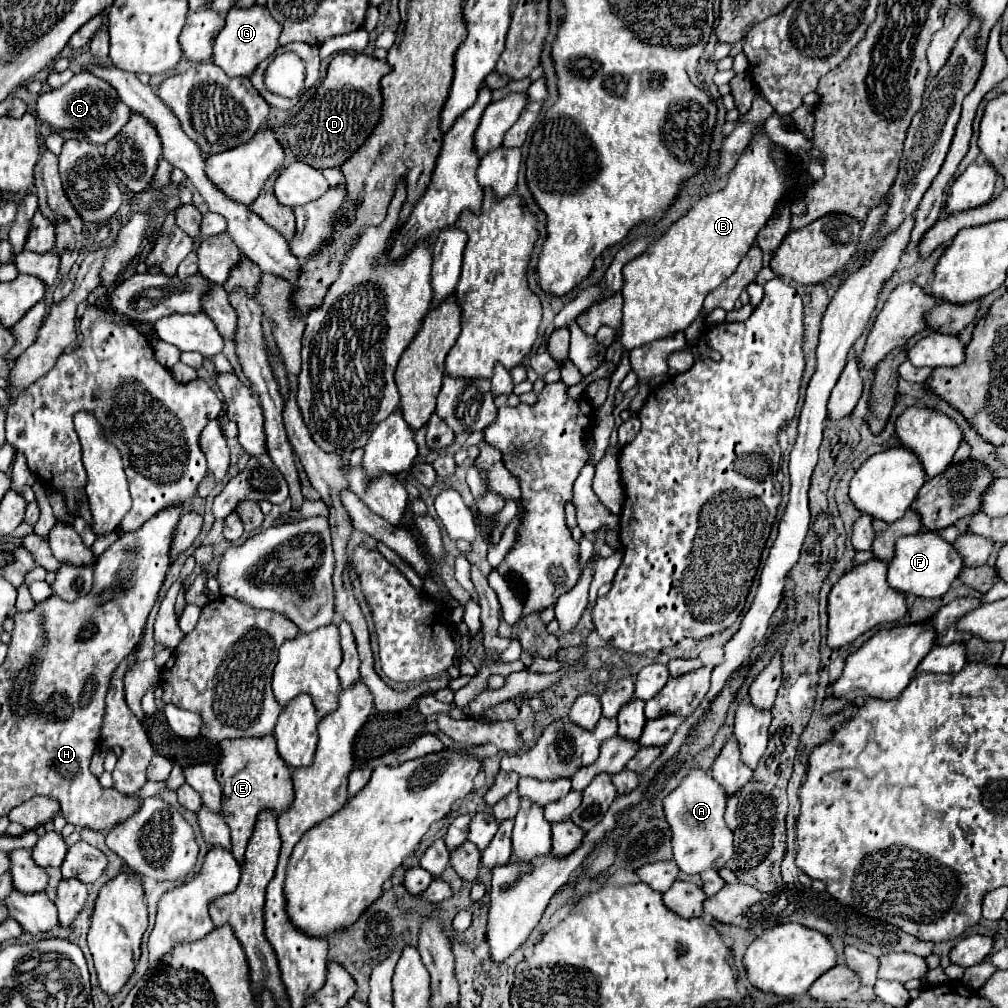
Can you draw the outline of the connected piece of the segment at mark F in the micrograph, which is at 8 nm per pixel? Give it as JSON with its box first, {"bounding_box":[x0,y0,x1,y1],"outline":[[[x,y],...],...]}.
{"bounding_box":[888,532,962,598],"outline":[[[918,532],[902,536],[896,542],[894,558],[888,562],[888,584],[892,590],[902,594],[914,594],[920,598],[938,598],[948,592],[950,584],[962,570],[962,560],[950,542],[942,540],[934,532]]]}

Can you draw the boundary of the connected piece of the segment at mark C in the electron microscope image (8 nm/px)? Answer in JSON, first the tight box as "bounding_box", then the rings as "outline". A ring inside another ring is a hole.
{"bounding_box":[36,72,130,144],"outline":[[[80,72],[74,74],[64,86],[40,94],[36,102],[36,116],[54,130],[76,130],[86,134],[86,138],[94,144],[106,144],[128,122],[130,108],[116,96],[116,90],[112,90],[110,84],[90,72]]]}

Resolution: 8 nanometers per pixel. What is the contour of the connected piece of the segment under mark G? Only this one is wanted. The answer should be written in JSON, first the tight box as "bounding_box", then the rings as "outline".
{"bounding_box":[212,6,282,78],"outline":[[[250,6],[250,8],[230,8],[226,14],[226,26],[216,38],[214,44],[214,56],[212,62],[220,66],[230,78],[238,76],[250,76],[256,66],[266,60],[276,48],[278,48],[278,36],[282,28],[276,24],[276,20],[270,16],[266,6]]]}

